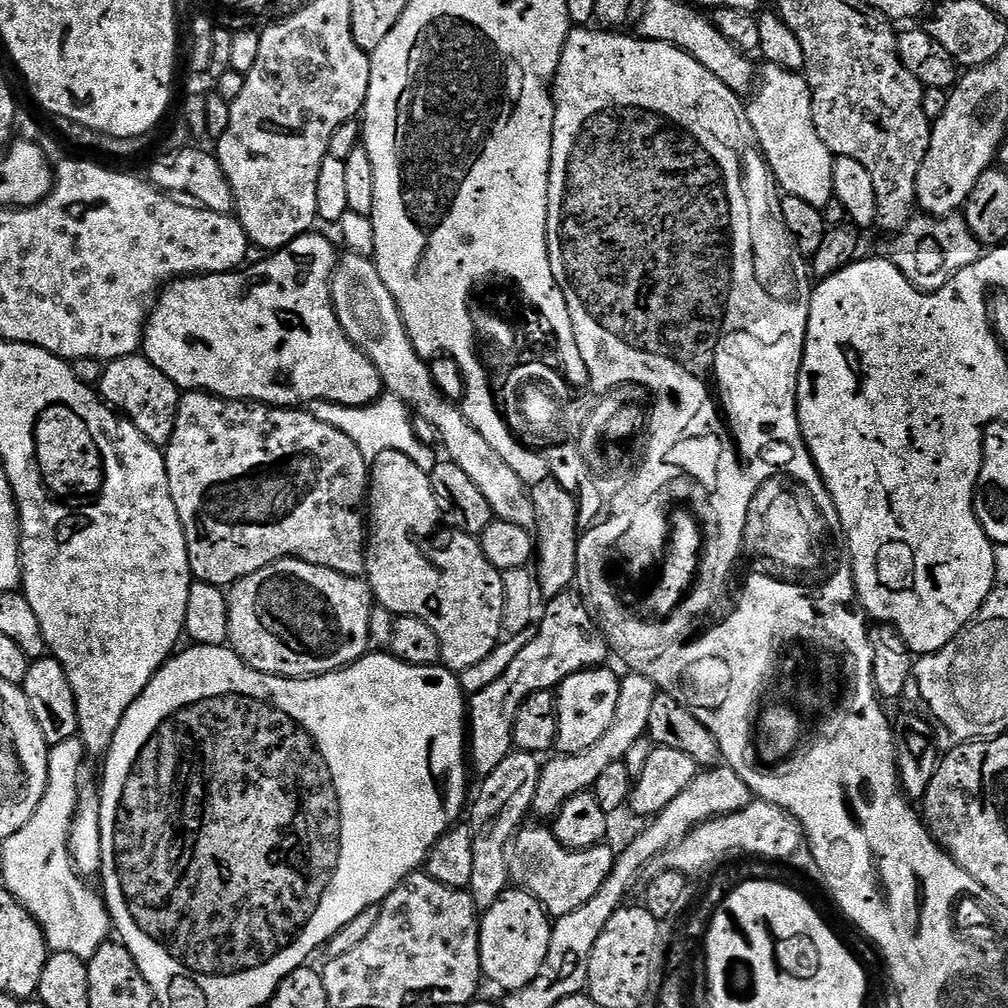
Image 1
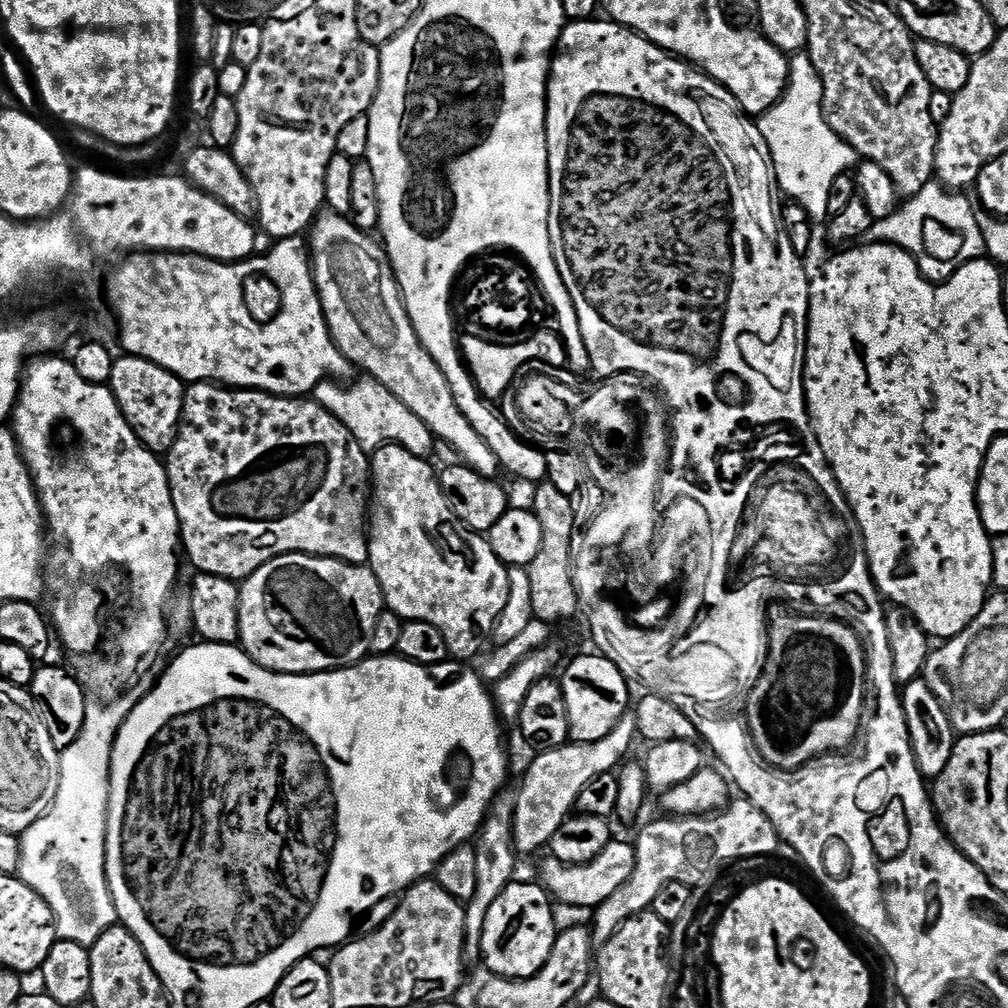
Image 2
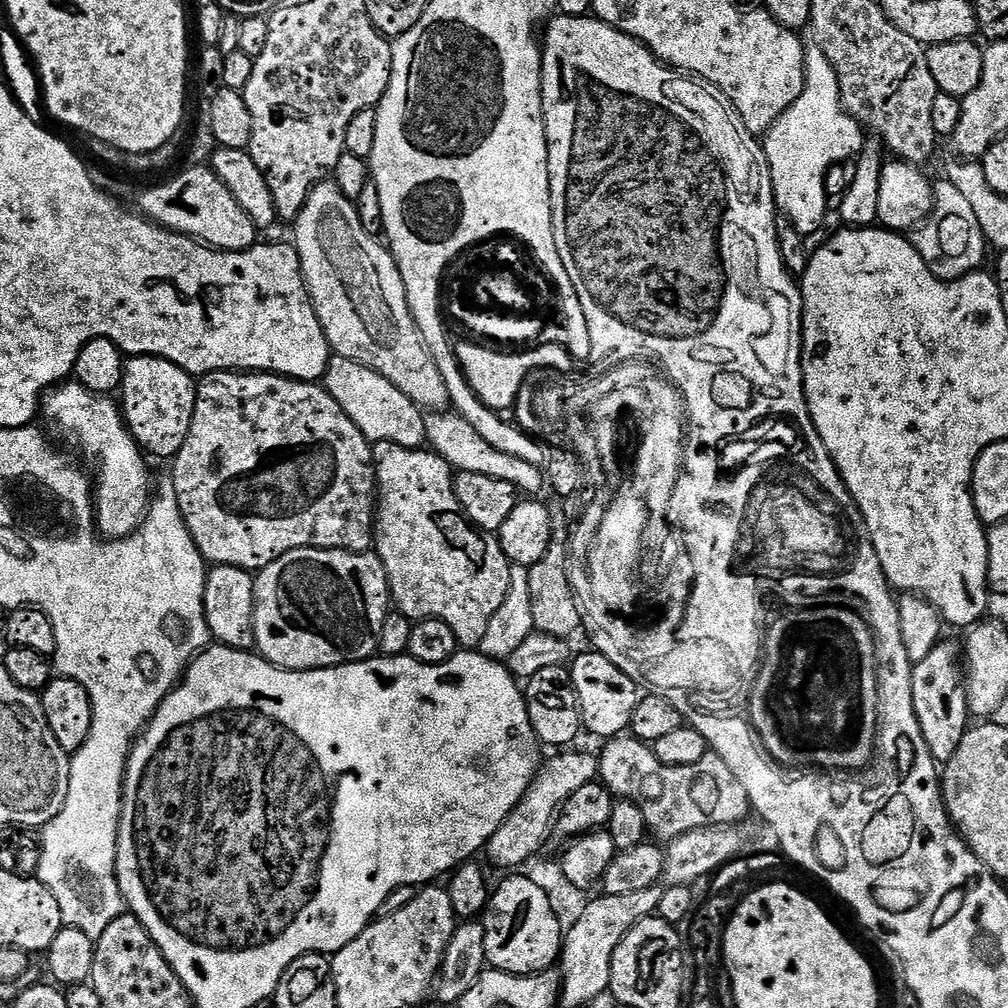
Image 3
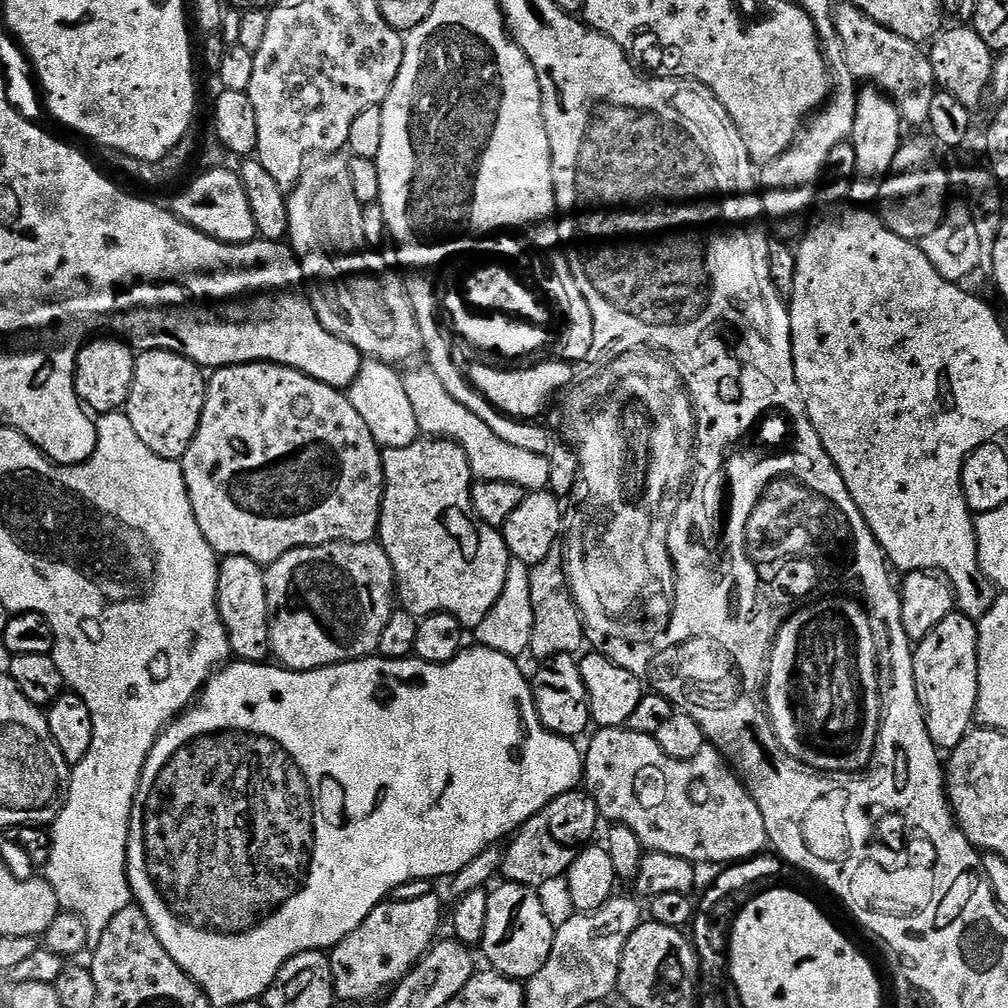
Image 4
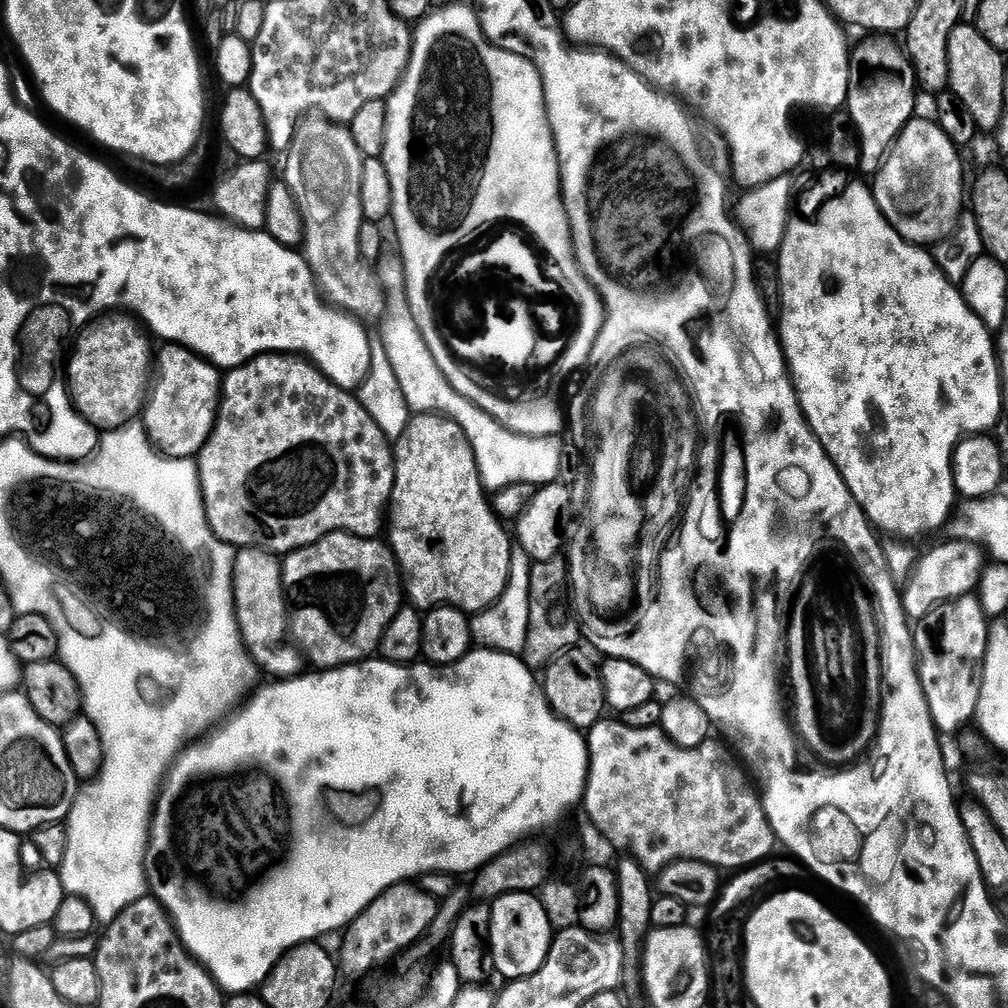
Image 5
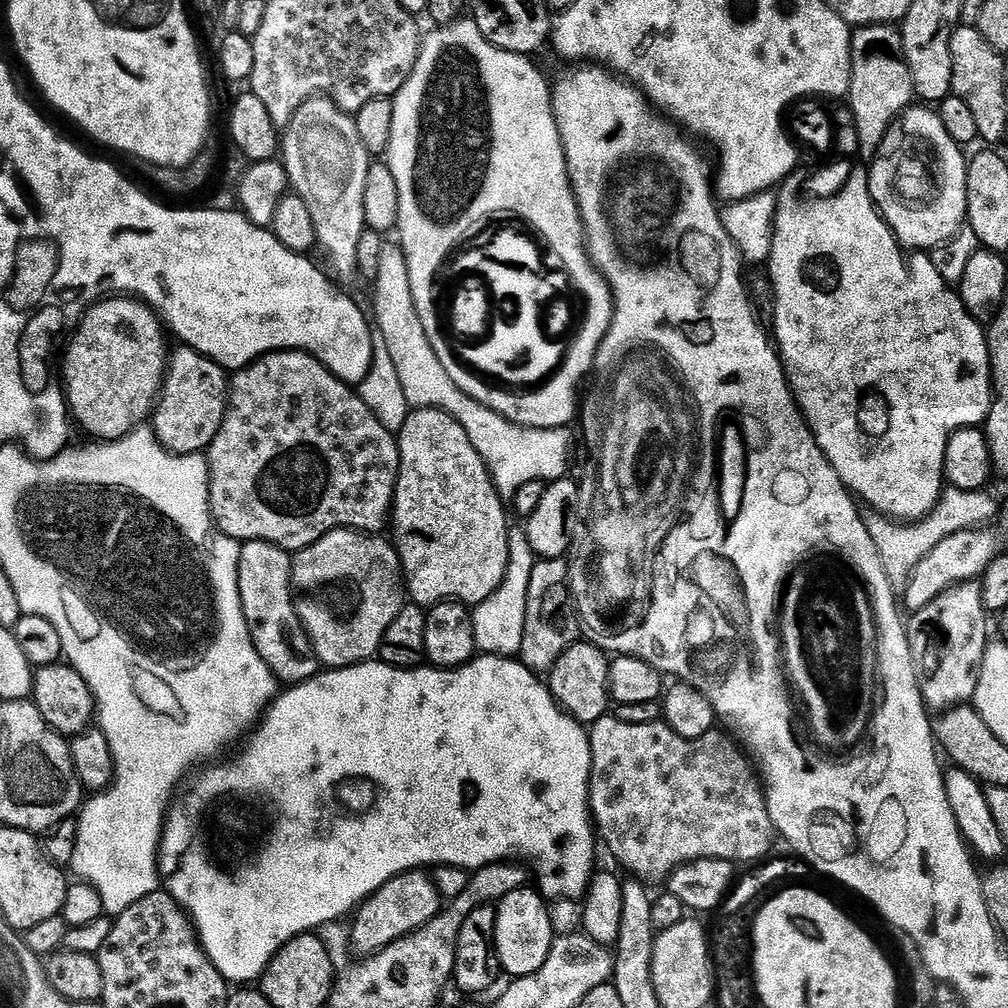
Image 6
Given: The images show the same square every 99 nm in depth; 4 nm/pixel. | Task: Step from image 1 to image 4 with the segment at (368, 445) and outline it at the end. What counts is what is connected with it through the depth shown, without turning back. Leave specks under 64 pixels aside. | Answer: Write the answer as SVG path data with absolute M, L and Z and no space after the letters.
M365 359L360 365L358 378L346 394L350 402L354 402L354 410L358 410L366 426L370 426L370 434L374 434L381 449L410 446L421 439L418 418L414 418L414 406L410 406L410 397L406 395L403 375L393 365Z

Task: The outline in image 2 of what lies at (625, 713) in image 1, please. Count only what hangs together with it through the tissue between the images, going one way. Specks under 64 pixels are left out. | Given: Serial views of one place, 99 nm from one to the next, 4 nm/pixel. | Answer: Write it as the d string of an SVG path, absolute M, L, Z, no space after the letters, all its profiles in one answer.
M629 710L606 734L606 738L598 738L598 742L567 743L561 748L546 750L533 755L532 765L520 784L520 792L515 793L514 822L512 823L512 846L520 854L540 852L549 847L558 834L558 830L573 815L576 799L586 790L590 782L598 778L598 774L616 772L625 763L632 743L637 743L636 713Z

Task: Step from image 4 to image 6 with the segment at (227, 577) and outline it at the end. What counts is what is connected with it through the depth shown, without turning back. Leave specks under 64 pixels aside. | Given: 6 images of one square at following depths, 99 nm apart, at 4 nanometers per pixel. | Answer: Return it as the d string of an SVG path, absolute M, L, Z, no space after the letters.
M245 540L240 545L238 586L244 617L250 626L252 641L260 657L284 686L295 686L313 680L322 668L312 648L312 638L304 629L304 623L296 609L296 598L292 591L292 562L293 557L289 553L270 542Z

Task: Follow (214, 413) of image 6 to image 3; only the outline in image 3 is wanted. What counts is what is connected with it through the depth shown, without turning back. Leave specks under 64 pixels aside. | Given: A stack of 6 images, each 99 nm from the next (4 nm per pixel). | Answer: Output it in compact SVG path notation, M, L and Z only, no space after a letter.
M133 356L125 363L122 415L128 431L149 457L174 458L178 450L182 450L182 442L186 442L194 418L196 385L192 373L161 356Z

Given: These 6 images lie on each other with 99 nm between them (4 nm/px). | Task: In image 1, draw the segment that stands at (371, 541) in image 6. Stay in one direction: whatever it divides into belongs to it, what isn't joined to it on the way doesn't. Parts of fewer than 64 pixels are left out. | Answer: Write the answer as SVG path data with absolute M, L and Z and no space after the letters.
M285 558L276 560L270 566L242 578L236 584L231 585L227 593L228 609L230 610L230 634L228 644L232 651L242 657L247 664L259 672L269 672L271 676L287 676L289 678L307 678L310 676L325 676L328 672L337 672L339 668L346 668L356 663L369 651L368 639L370 638L370 616L374 607L372 587L367 579L358 576L347 576L338 570L330 570L326 566L314 566L305 560L293 560Z

